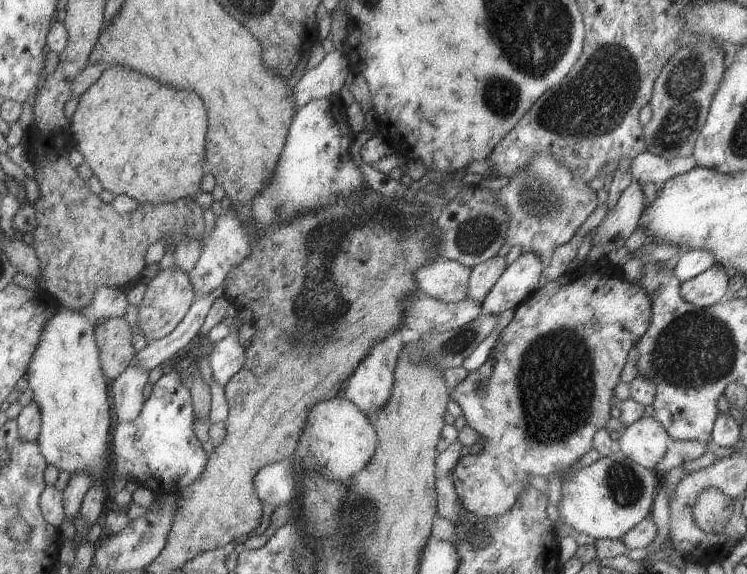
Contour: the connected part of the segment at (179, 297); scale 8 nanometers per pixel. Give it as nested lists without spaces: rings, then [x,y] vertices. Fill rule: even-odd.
[[[176,264],[168,266],[166,270],[158,271],[147,285],[142,304],[138,307],[139,328],[148,341],[162,339],[180,325],[195,300],[196,294],[189,274],[181,270]]]

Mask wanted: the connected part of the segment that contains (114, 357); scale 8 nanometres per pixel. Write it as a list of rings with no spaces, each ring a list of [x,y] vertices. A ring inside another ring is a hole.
[[[115,317],[95,326],[95,338],[104,375],[119,378],[136,357],[132,327],[124,317]]]

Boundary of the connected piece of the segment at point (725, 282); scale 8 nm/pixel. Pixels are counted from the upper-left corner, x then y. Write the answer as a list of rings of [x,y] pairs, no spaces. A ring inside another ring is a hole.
[[[718,263],[695,278],[680,284],[684,300],[697,308],[709,308],[729,295],[729,277]]]

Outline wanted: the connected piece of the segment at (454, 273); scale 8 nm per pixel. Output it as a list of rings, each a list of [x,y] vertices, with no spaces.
[[[436,259],[416,270],[415,280],[428,297],[444,303],[458,303],[468,297],[472,269],[453,259]]]

